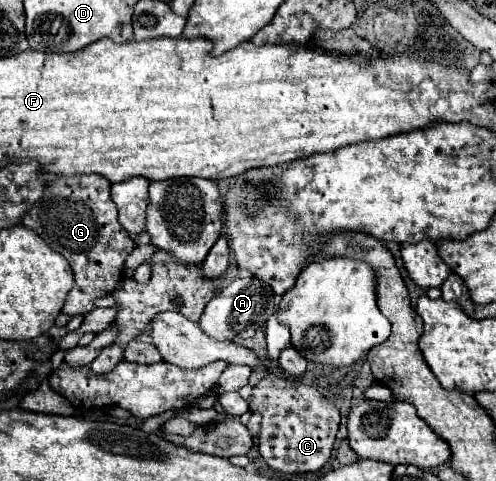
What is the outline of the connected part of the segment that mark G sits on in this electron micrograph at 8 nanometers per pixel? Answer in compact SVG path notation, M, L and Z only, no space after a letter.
M98 174L52 178L46 182L44 198L26 212L22 224L38 232L38 236L72 266L76 284L62 308L68 316L84 316L94 310L94 298L112 294L122 278L128 254L136 248L132 236L118 222L118 210L110 198L110 182Z

